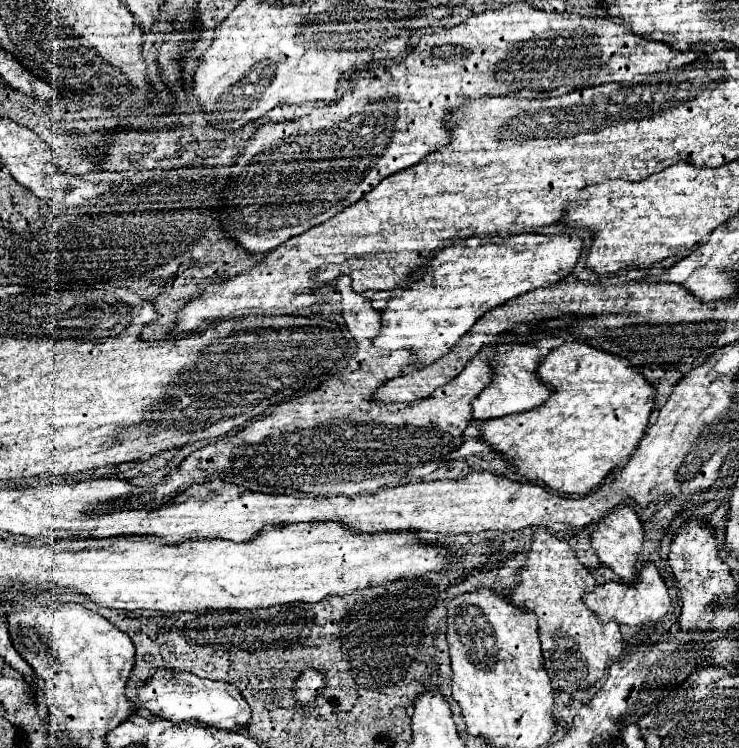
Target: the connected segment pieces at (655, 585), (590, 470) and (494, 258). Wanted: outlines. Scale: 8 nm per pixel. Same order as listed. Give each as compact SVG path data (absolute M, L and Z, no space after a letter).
M649 562L645 564L639 574L637 582L633 586L621 584L621 582L607 582L603 586L597 586L593 592L589 592L583 598L585 606L601 620L609 622L615 620L621 626L633 626L633 628L645 628L645 626L655 626L659 620L663 620L669 610L671 610L671 598L667 594L667 586L663 584L657 568Z
M581 340L563 342L559 348L551 350L539 364L539 378L545 386L549 384L551 398L529 412L477 422L481 426L481 436L499 454L511 458L515 470L525 478L543 482L557 492L587 494L609 474L621 470L633 456L633 450L637 450L637 444L649 428L649 416L655 406L655 388L627 358L597 350Z
M519 234L509 238L467 238L459 240L451 246L447 246L443 252L439 252L435 258L431 258L427 270L423 276L407 290L403 290L401 296L395 296L387 302L383 310L383 328L377 338L373 338L373 344L383 350L395 350L395 348L407 348L413 352L413 360L419 366L431 364L439 358L443 358L459 340L461 336L471 330L471 326L489 310L505 304L507 300L521 296L535 288L555 286L565 276L569 276L579 262L585 248L583 238L571 238L571 236L549 236L549 234Z

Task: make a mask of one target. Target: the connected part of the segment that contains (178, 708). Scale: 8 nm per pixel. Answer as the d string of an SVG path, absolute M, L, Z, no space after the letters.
M165 668L153 670L153 676L137 686L137 704L145 706L153 716L159 716L175 724L193 720L199 724L217 726L221 730L241 730L249 724L249 716L251 716L249 704L233 684L199 678L183 670L179 672Z

